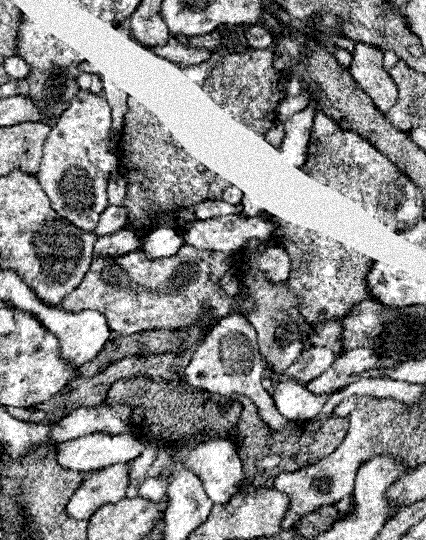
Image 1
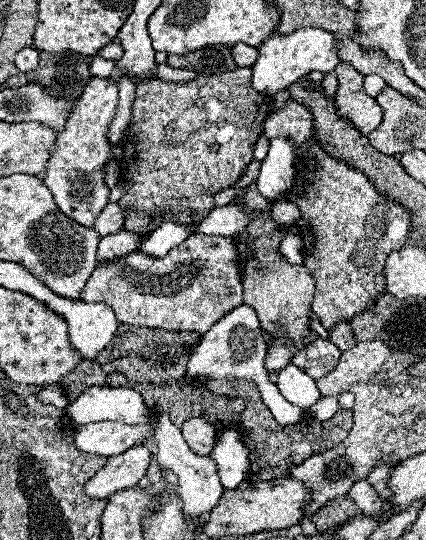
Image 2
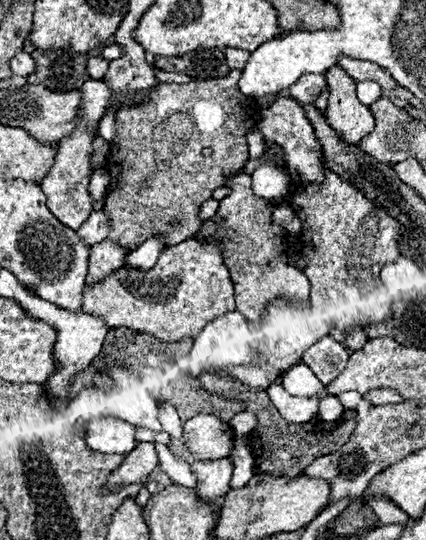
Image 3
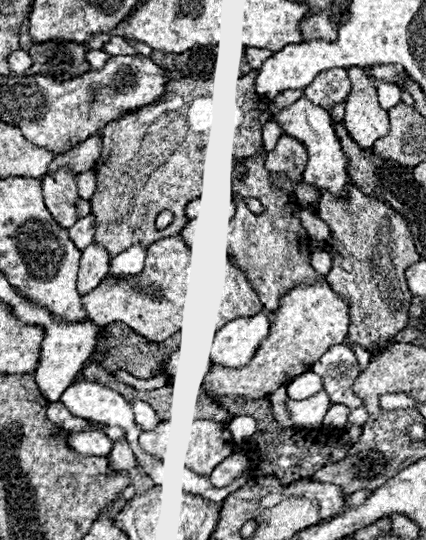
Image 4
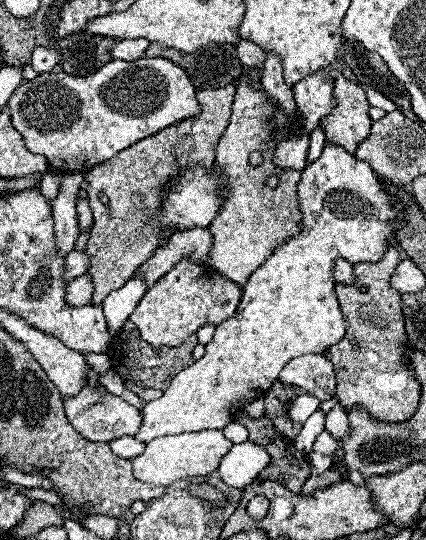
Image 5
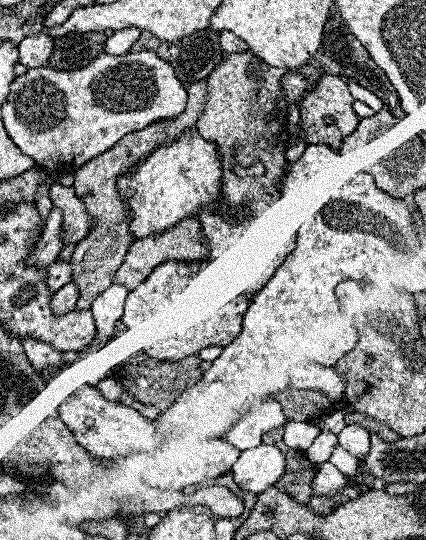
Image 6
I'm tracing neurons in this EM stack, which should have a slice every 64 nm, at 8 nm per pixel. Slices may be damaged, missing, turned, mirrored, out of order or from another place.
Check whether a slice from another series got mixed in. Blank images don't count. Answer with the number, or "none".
none

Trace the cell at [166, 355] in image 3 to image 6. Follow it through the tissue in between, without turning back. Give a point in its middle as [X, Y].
[152, 382]

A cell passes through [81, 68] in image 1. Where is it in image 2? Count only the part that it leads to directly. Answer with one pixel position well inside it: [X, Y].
[113, 52]

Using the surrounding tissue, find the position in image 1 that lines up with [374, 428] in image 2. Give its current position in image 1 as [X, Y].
[365, 440]

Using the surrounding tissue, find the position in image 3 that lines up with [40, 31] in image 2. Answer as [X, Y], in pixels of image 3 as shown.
[32, 34]

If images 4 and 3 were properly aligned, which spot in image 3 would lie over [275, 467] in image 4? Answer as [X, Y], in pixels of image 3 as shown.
[280, 464]

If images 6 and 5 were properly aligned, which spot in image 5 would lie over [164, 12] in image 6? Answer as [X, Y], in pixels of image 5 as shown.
[179, 20]

